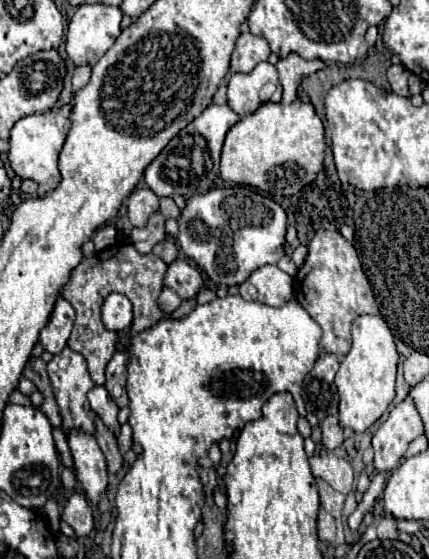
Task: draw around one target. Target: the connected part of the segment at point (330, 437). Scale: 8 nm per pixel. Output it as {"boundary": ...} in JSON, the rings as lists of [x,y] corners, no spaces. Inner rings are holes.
{"boundary":[[[325,417],[321,421],[321,429],[323,429],[323,441],[321,443],[323,443],[325,449],[333,451],[343,443],[345,437],[343,437],[343,429],[339,427],[337,417]]]}

